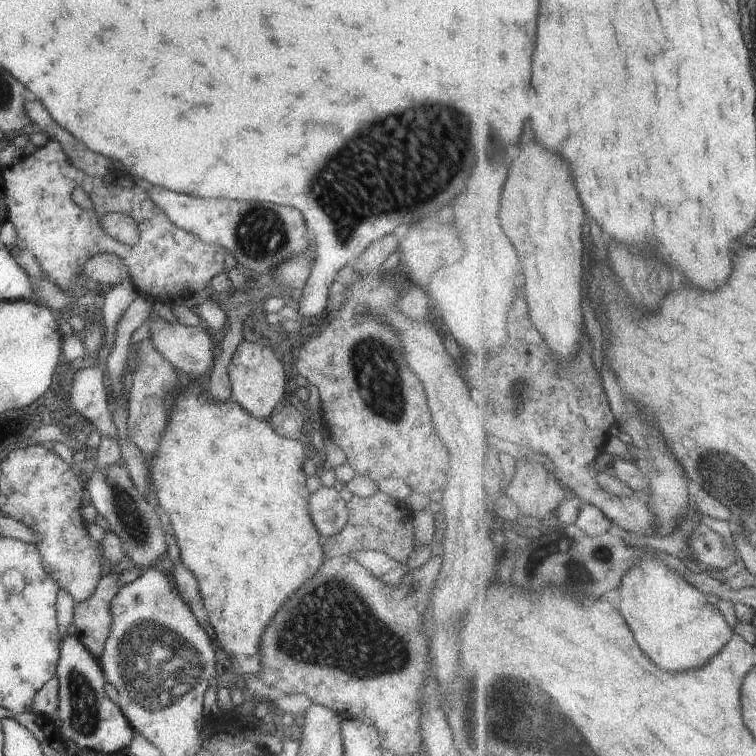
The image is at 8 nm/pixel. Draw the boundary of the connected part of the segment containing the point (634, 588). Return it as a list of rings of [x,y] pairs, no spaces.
[[[644,547],[644,556],[636,564],[632,572],[626,574],[622,584],[622,614],[628,620],[630,628],[638,636],[642,650],[658,664],[664,672],[688,672],[710,663],[724,651],[724,648],[734,638],[734,628],[730,628],[728,620],[720,612],[716,604],[710,603],[708,596],[694,584],[686,581],[679,570],[668,567],[665,560],[648,555],[654,548]]]

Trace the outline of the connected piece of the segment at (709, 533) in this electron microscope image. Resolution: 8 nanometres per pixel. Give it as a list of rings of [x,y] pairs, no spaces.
[[[699,524],[690,538],[698,562],[714,573],[722,573],[730,564],[742,560],[739,552],[733,553],[726,546],[721,534],[705,524]]]

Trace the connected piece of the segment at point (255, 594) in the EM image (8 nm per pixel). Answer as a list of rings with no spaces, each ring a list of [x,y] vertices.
[[[196,379],[197,384],[192,384],[186,388],[182,393],[175,392],[171,398],[170,405],[166,408],[168,414],[168,424],[166,430],[160,438],[158,444],[158,452],[154,456],[147,457],[148,468],[148,482],[156,488],[156,498],[158,498],[157,511],[162,517],[165,527],[171,531],[176,538],[177,546],[179,548],[179,556],[182,564],[186,568],[190,568],[194,572],[194,576],[198,578],[198,586],[200,586],[200,596],[202,598],[204,611],[207,611],[207,617],[214,628],[218,642],[230,654],[234,656],[250,656],[260,655],[260,640],[262,634],[268,626],[268,622],[272,620],[272,616],[276,614],[276,610],[280,610],[280,606],[306,582],[310,580],[318,568],[324,562],[324,552],[322,552],[322,544],[320,544],[321,536],[312,522],[310,510],[308,510],[308,498],[310,492],[306,487],[306,473],[302,469],[304,461],[309,454],[304,450],[305,446],[299,439],[287,439],[280,436],[269,423],[268,420],[254,418],[250,416],[240,405],[234,400],[229,399],[216,401],[213,399],[208,391],[206,395],[202,390],[202,379]]]

